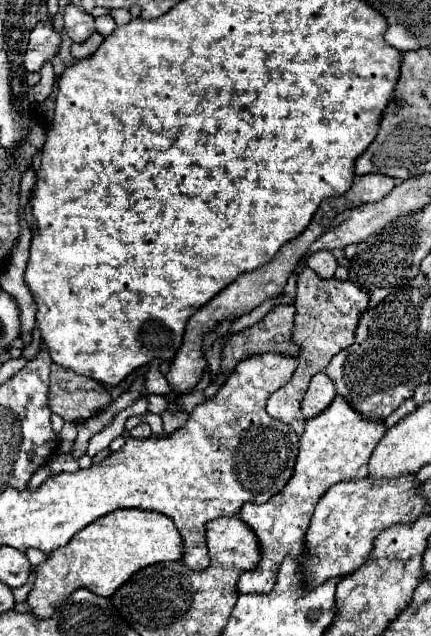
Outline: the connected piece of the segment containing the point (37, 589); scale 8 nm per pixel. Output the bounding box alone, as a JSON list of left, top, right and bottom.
[28,509,182,619]

